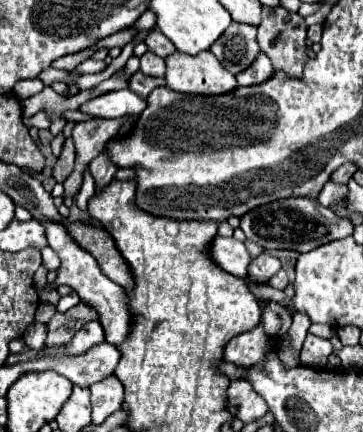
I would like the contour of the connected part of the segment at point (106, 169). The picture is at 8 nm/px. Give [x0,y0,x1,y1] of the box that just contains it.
[90,150,118,188]

